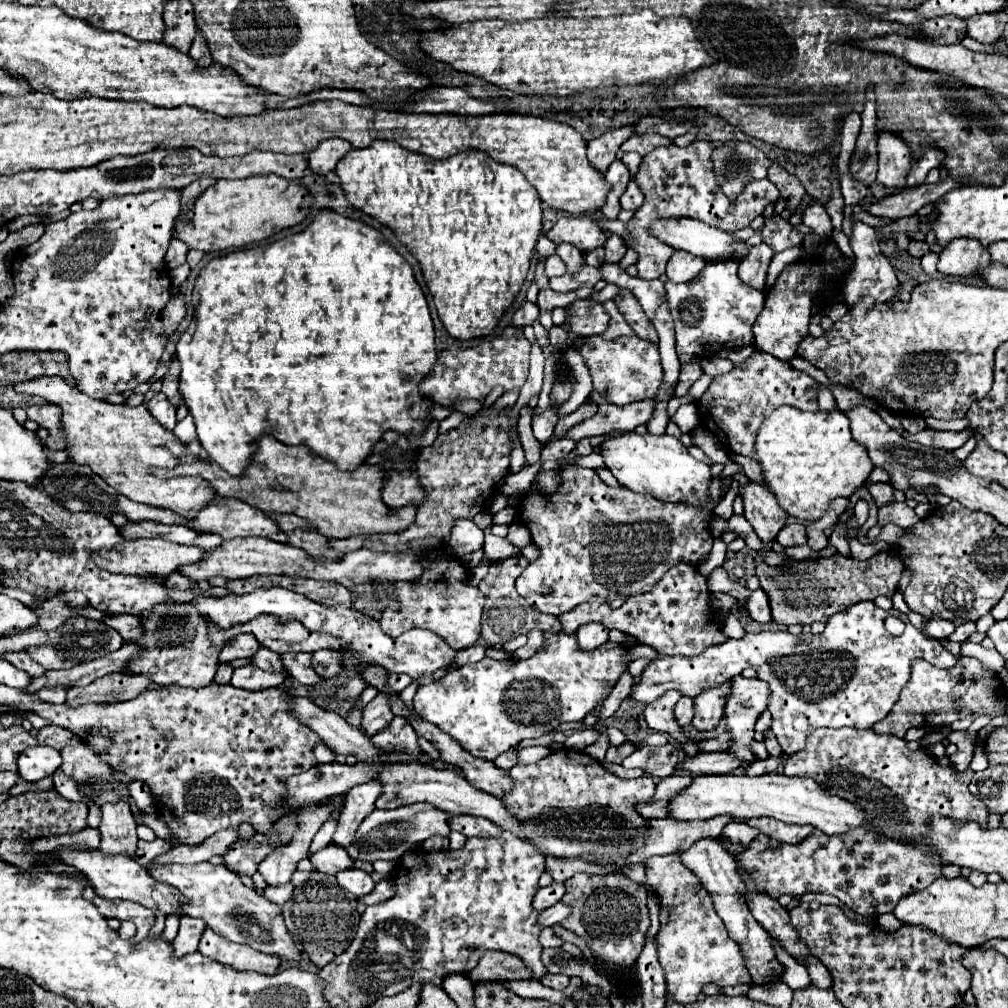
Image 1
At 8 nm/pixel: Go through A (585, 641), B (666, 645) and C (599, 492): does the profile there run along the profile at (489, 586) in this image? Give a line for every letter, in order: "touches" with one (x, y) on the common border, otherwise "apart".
A: apart
B: touches (560, 623)
C: touches (526, 599)

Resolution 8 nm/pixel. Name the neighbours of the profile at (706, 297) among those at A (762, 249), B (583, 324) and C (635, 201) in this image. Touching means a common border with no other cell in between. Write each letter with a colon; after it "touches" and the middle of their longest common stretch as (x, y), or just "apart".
A: touches (744, 281)
B: apart
C: apart

